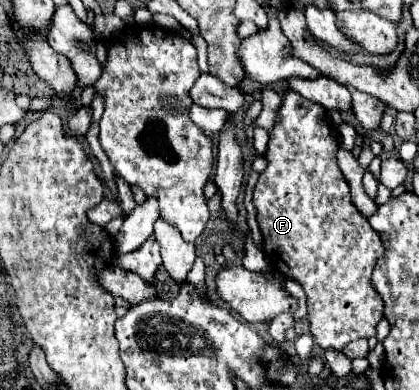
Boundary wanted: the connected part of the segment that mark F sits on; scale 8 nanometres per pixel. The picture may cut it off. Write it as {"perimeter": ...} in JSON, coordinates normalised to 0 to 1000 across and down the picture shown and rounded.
{"perimeter":[[[687,228],[683,244],[673,244],[673,269],[630,392],[640,428],[621,444],[606,479],[606,531],[644,690],[711,721],[735,756],[735,813],[749,874],[773,895],[816,895],[845,869],[888,864],[902,823],[916,813],[916,772],[888,731],[888,695],[902,659],[916,649],[916,628],[878,562],[840,526],[835,474],[802,413],[811,351],[773,290],[778,279],[768,269],[735,259],[702,228]]]}

